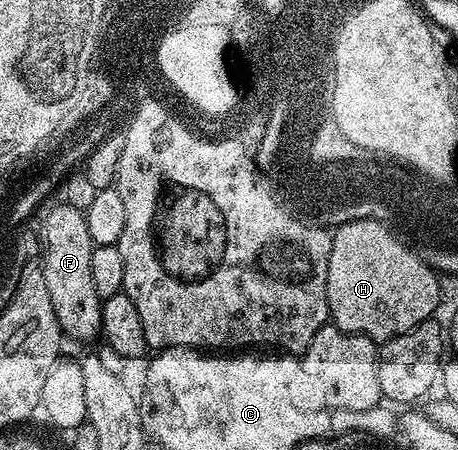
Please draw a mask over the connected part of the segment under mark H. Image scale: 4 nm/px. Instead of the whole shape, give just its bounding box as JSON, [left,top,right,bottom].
[326,220,442,342]

